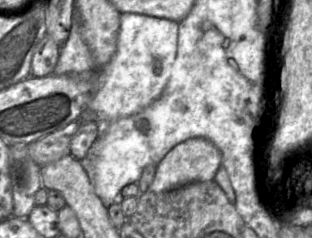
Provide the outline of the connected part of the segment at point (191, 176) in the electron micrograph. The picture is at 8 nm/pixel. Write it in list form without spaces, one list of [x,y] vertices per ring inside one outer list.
[[[195,137],[173,147],[157,164],[149,190],[164,192],[191,182],[211,181],[221,166],[220,150],[208,139]]]

